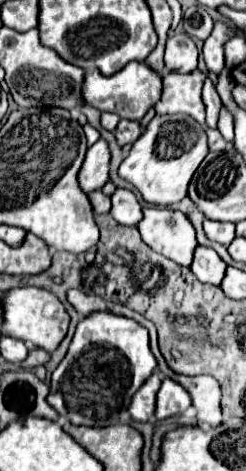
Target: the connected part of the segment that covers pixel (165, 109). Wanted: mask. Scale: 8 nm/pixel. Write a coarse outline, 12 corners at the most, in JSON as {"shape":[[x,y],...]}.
{"shape":[[166,73],[156,113],[186,113],[202,127],[206,75]]}

